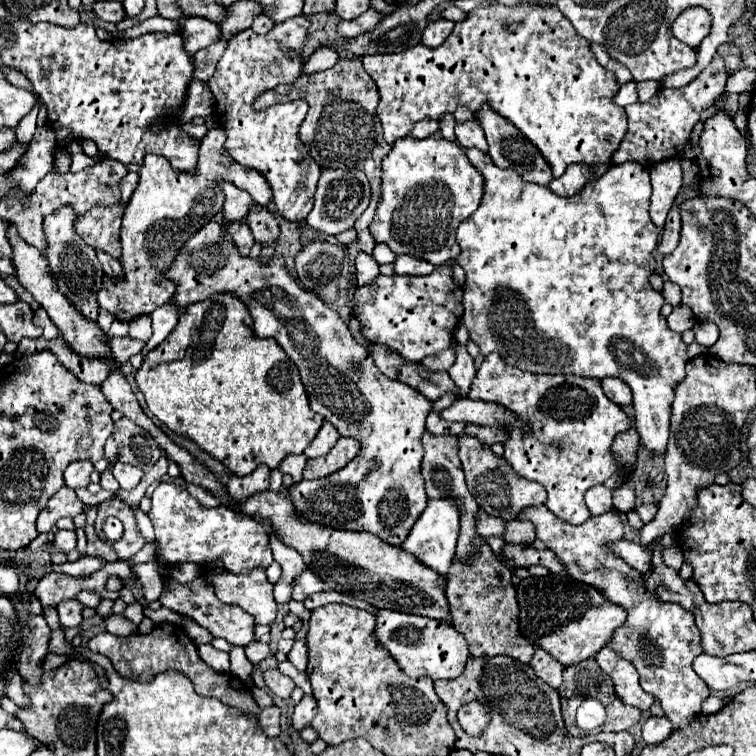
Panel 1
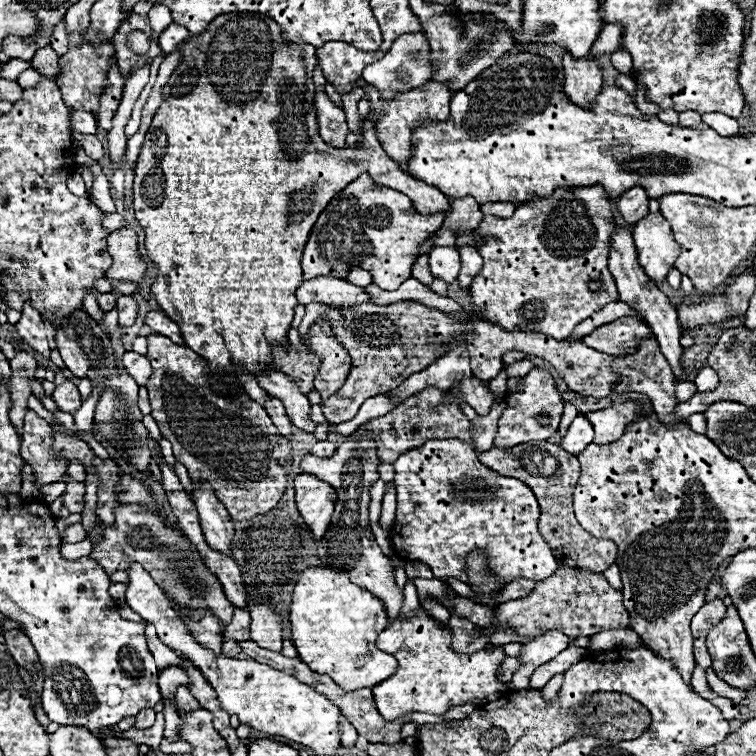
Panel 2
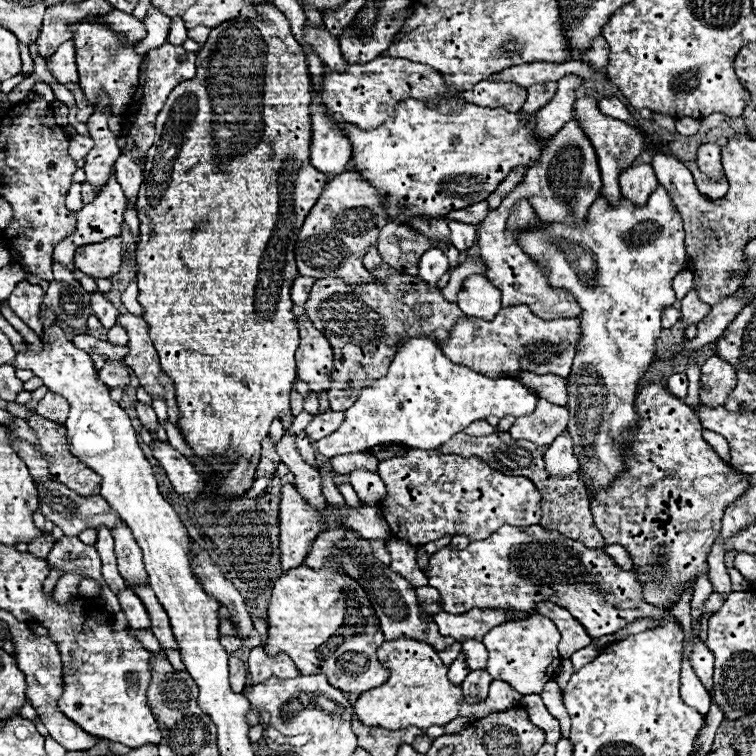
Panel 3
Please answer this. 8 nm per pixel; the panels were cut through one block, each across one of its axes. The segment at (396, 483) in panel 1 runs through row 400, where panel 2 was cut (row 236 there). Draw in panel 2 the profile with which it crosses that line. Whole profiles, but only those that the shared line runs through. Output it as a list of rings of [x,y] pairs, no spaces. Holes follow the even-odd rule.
[[[360,174],[332,198],[310,232],[302,256],[304,280],[324,274],[338,276],[342,270],[362,268],[372,274],[372,284],[378,288],[396,290],[410,278],[420,246],[442,226],[442,222],[442,214],[422,216],[414,210],[414,204],[406,194],[376,184],[368,174]]]

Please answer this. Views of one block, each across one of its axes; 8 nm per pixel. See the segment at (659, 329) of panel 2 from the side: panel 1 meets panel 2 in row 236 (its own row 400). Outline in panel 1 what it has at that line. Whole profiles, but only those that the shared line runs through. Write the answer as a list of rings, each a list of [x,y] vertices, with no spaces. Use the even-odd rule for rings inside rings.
[[[604,378],[602,390],[614,404],[620,404],[620,406],[632,404],[632,390],[628,388],[628,384],[620,382],[618,378]]]

